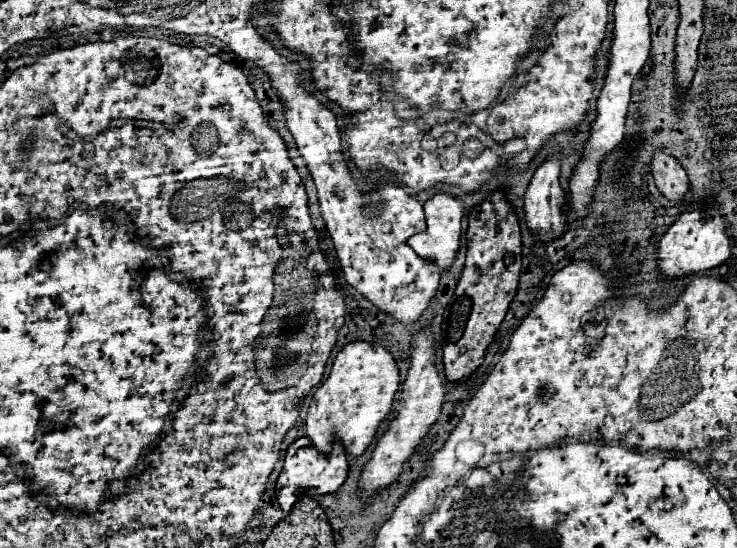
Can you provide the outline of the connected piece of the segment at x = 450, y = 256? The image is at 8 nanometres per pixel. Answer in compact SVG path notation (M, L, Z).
M434 194L426 204L424 204L424 212L426 212L426 232L424 234L414 234L408 244L414 248L414 252L428 260L434 262L438 268L448 270L456 258L456 252L460 248L460 220L462 220L462 200L452 198L448 194Z

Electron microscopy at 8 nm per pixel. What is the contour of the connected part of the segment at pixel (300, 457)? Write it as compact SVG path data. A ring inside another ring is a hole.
M298 438L286 452L286 460L284 460L284 468L278 476L276 482L276 496L280 502L280 508L284 512L288 512L300 494L312 492L312 496L324 496L324 494L334 494L346 480L348 476L348 462L344 456L342 446L336 442L334 450L330 456L324 456L316 450L316 446L308 440L308 438Z

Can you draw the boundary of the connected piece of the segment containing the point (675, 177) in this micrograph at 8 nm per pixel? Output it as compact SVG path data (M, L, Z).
M656 152L654 160L652 160L652 174L654 174L658 190L672 204L680 204L686 198L686 194L690 190L690 182L688 182L684 168L678 164L676 158L672 158L664 152Z

